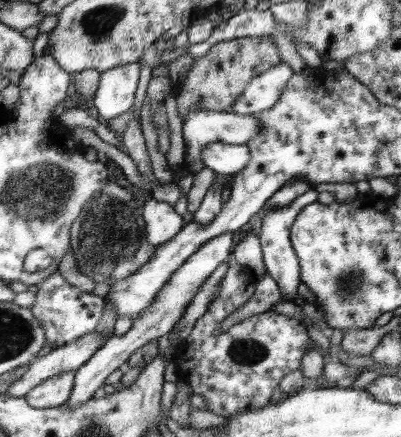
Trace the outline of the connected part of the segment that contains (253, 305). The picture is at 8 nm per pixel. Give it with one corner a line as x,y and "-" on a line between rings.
268,273
264,276
256,278
256,294
249,300
245,306
240,307
234,311
224,323
221,324
220,329
222,333
241,320
246,320
251,316
262,314
272,310
272,305
277,302
293,301
295,298
283,298
278,286
278,283

